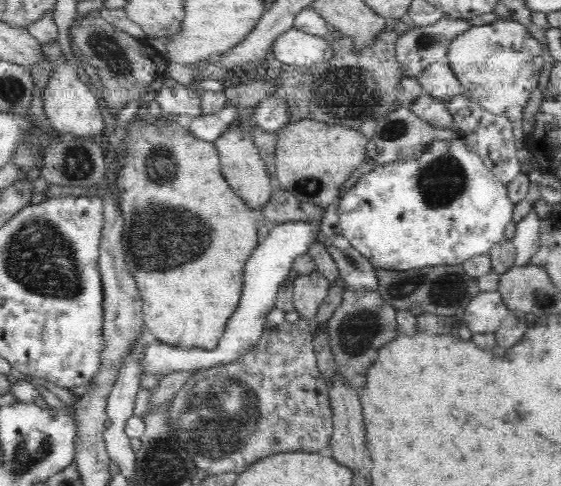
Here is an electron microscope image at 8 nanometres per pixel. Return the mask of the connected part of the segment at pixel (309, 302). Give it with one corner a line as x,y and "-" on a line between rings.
316,269
312,274
298,275
293,281
293,310
313,323
316,313
328,294
330,281

